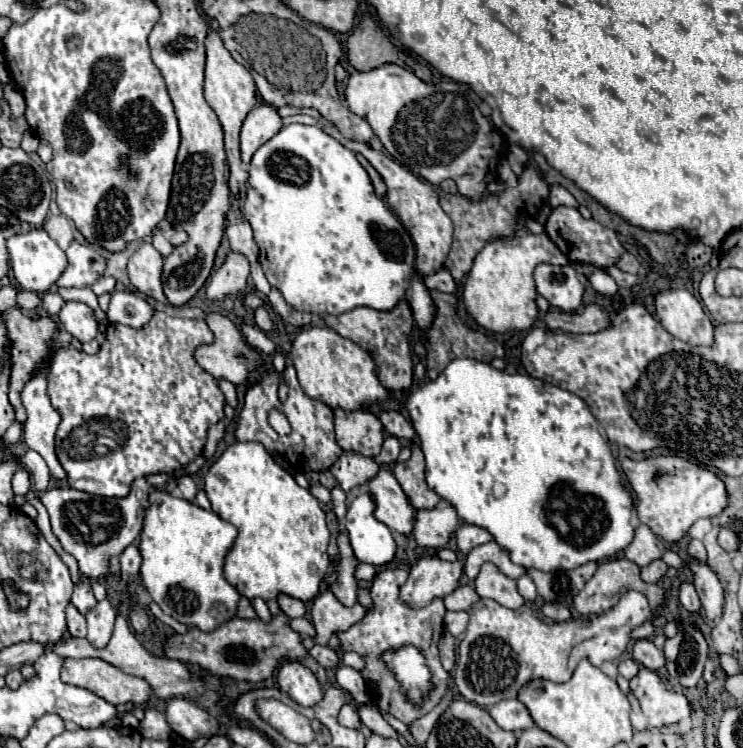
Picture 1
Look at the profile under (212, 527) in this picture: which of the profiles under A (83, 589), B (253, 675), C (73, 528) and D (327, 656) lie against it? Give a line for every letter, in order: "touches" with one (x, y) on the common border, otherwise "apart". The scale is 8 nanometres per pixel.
A: apart
B: touches (214, 628)
C: touches (144, 513)
D: apart

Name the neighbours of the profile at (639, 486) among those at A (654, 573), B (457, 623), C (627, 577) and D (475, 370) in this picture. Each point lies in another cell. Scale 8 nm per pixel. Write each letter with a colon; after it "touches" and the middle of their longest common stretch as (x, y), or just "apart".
A: apart
B: apart
C: apart
D: touches (632, 498)

